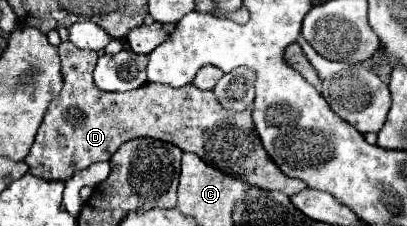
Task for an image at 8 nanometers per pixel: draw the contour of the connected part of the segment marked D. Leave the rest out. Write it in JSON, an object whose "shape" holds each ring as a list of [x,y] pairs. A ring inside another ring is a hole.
{"shape":[[[62,42],[58,54],[62,60],[64,88],[50,102],[44,122],[28,152],[30,174],[42,180],[64,182],[94,162],[110,160],[110,156],[128,140],[154,138],[170,142],[184,152],[198,154],[206,164],[222,172],[236,174],[264,190],[278,190],[286,196],[294,196],[308,188],[306,182],[288,178],[270,160],[254,130],[248,110],[242,114],[226,112],[216,100],[214,92],[198,90],[194,84],[170,88],[148,82],[130,92],[108,94],[98,90],[94,84],[94,52]]]}

